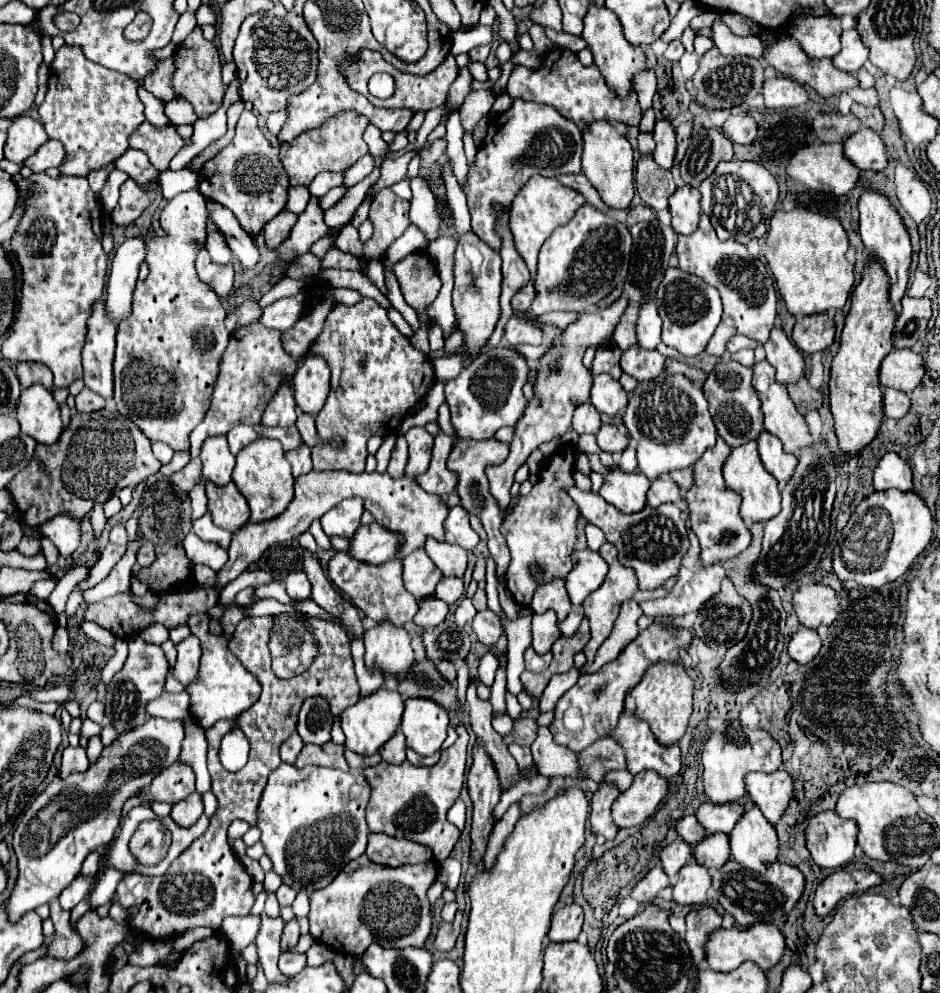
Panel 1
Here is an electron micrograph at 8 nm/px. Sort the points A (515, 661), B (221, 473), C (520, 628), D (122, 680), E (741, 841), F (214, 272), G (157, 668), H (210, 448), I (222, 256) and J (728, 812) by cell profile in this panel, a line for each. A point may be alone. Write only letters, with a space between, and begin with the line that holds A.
A C
B H
D G
E
F
I
J

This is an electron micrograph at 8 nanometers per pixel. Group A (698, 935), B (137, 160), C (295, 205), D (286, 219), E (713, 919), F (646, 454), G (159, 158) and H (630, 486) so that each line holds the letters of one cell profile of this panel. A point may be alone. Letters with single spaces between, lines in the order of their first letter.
A E
B
C
D
F
G
H

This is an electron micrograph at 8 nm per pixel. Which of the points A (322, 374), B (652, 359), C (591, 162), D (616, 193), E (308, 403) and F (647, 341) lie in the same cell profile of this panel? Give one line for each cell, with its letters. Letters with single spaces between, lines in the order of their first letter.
A E
B
C D
F

